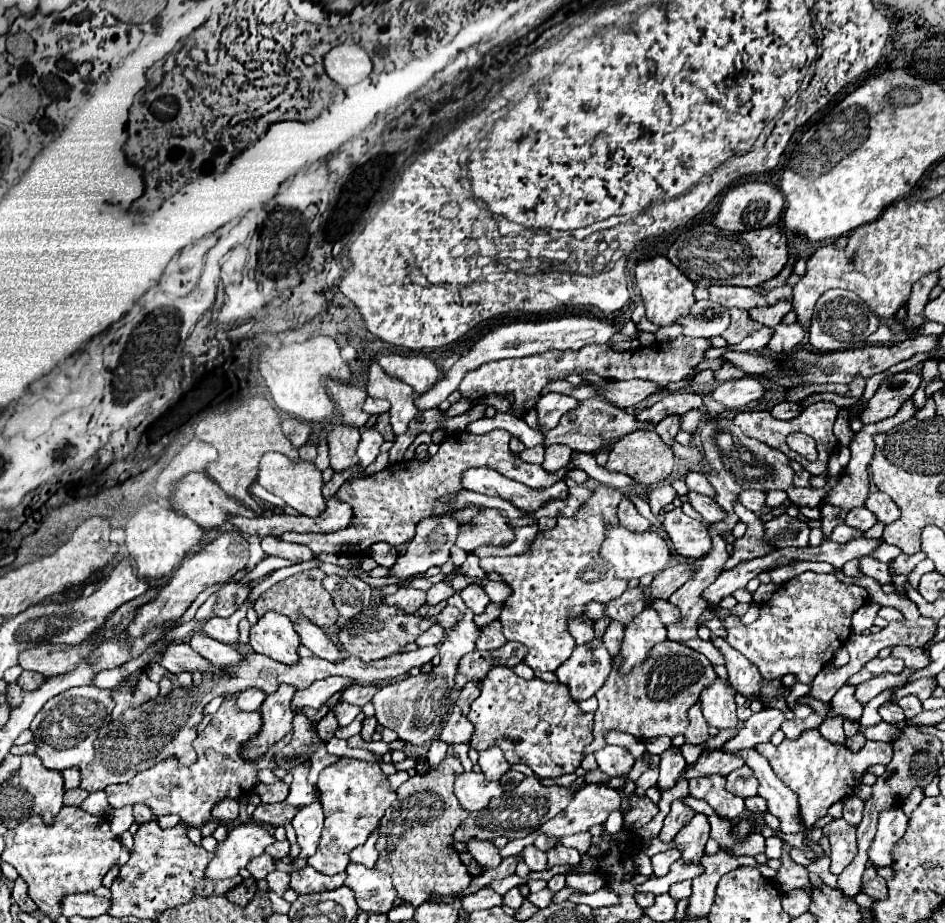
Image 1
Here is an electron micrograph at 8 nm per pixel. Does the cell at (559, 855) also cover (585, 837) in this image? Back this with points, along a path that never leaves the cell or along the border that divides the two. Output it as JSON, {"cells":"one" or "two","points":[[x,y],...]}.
{"cells":"two","points":[[559,841],[562,842],[562,845],[564,845],[564,847],[570,849],[577,849],[581,856]]}

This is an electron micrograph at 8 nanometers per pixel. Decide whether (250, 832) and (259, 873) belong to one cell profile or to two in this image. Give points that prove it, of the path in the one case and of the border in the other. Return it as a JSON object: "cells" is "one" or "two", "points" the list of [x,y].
{"cells":"two","points":[[246,868],[246,865],[248,865],[248,861],[250,861],[250,859],[263,855],[265,852]]}

